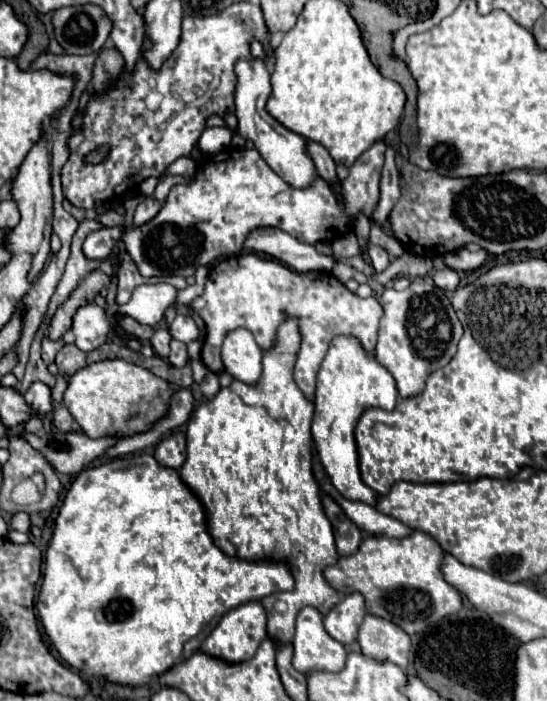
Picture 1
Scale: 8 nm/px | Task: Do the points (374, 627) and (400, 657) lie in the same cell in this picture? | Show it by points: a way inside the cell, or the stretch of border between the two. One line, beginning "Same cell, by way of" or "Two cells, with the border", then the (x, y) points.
Same cell, by way of (378, 647)

